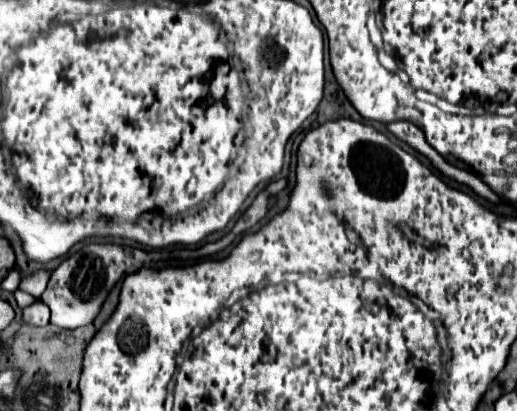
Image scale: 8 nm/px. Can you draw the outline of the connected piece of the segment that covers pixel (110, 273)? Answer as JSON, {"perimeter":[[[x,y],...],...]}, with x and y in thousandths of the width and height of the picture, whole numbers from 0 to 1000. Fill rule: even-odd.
{"perimeter":[[[170,594],[135,628],[128,628],[97,672],[93,701],[81,715],[81,730],[97,745],[101,774],[97,783],[116,793],[116,798],[155,798],[174,788],[186,764],[193,759],[197,735],[205,730],[213,701],[248,662],[248,647],[255,657],[267,657],[290,618],[306,628],[306,608],[298,613],[275,613],[275,608],[255,608],[255,642],[248,637],[248,618],[236,599],[228,594]]]}

